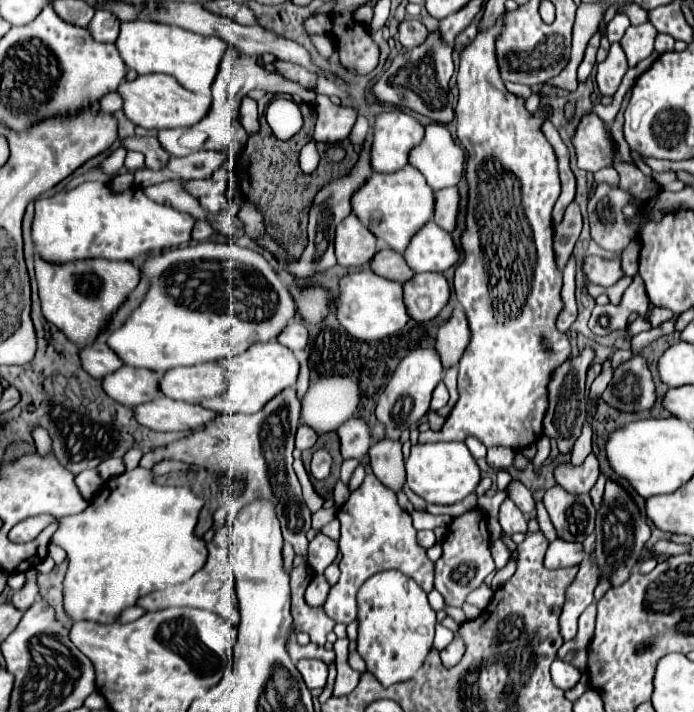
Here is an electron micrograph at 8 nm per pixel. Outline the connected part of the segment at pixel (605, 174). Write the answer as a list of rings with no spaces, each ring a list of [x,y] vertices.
[[[606,167],[606,169],[596,171],[596,173],[594,173],[594,179],[596,179],[598,183],[608,181],[612,187],[616,187],[616,185],[618,185],[618,173],[616,173],[616,169],[614,169],[614,167]]]

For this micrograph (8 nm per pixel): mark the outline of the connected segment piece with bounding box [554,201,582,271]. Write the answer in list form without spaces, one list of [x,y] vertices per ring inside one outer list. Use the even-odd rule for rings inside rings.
[[[572,201],[564,213],[562,223],[554,229],[554,251],[556,251],[556,263],[560,271],[564,269],[580,231],[582,231],[582,215],[578,203]]]

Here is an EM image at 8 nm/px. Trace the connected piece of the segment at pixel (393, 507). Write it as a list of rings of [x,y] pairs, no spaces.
[[[366,475],[366,483],[350,495],[350,499],[338,511],[340,521],[340,579],[332,585],[324,609],[336,623],[352,623],[358,613],[356,593],[358,587],[372,575],[388,569],[400,569],[404,575],[412,577],[426,593],[434,589],[434,563],[426,557],[426,549],[416,543],[416,529],[412,527],[412,517],[406,513],[392,489],[382,485],[374,475]]]

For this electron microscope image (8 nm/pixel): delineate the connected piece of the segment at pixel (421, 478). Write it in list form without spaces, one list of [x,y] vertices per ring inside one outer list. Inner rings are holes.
[[[416,443],[406,459],[406,483],[426,503],[458,503],[476,489],[478,481],[480,469],[464,443]]]

